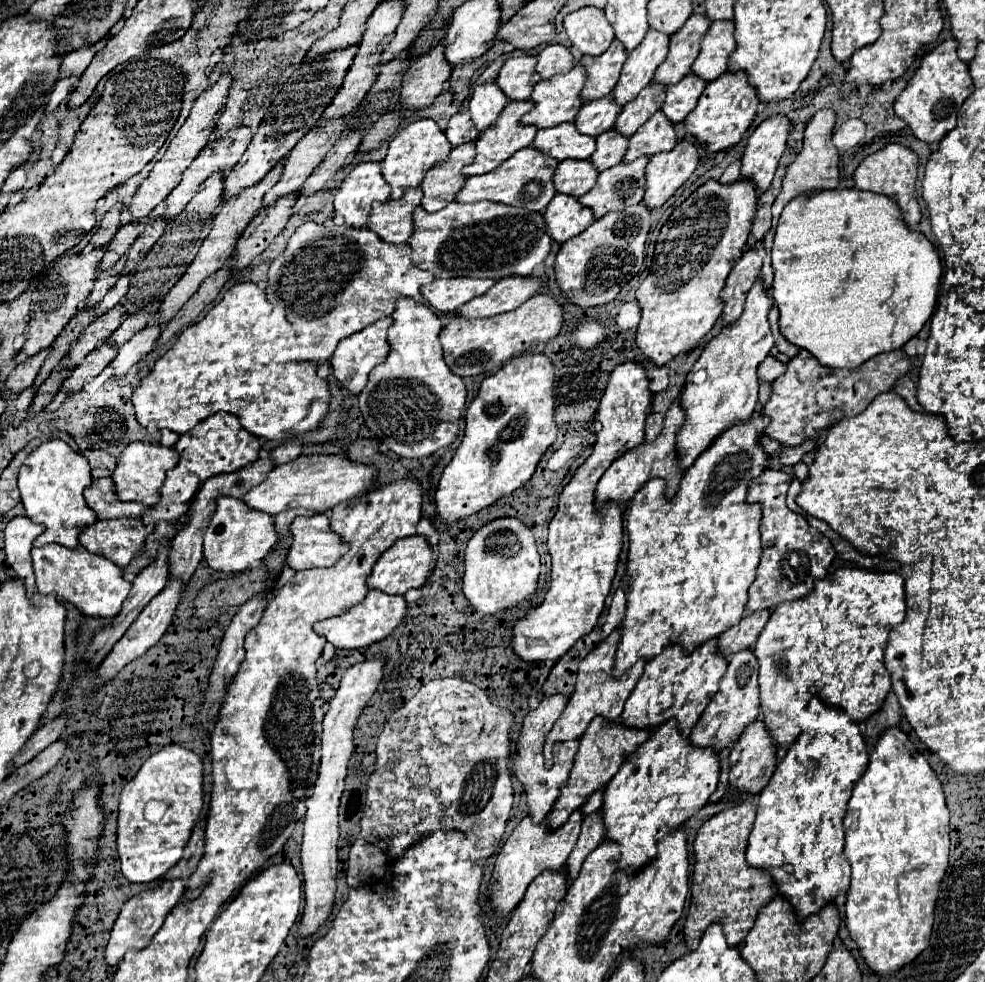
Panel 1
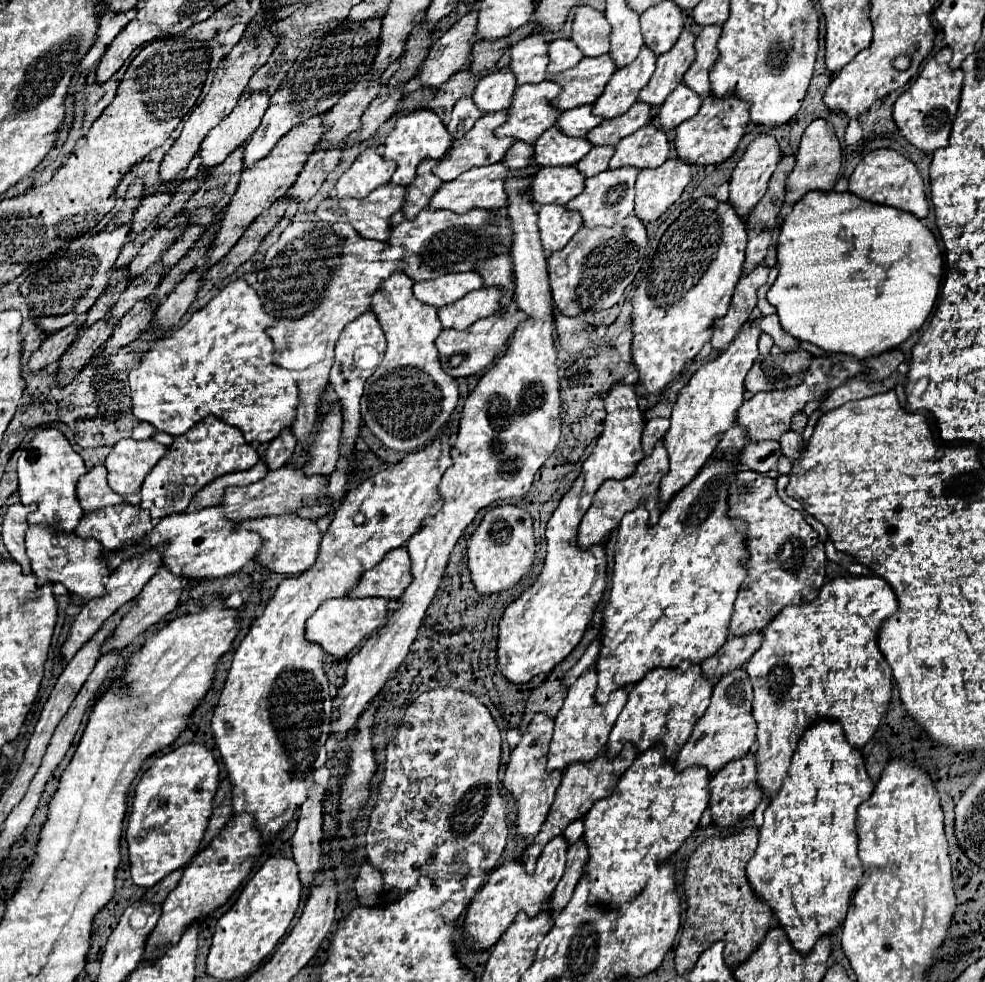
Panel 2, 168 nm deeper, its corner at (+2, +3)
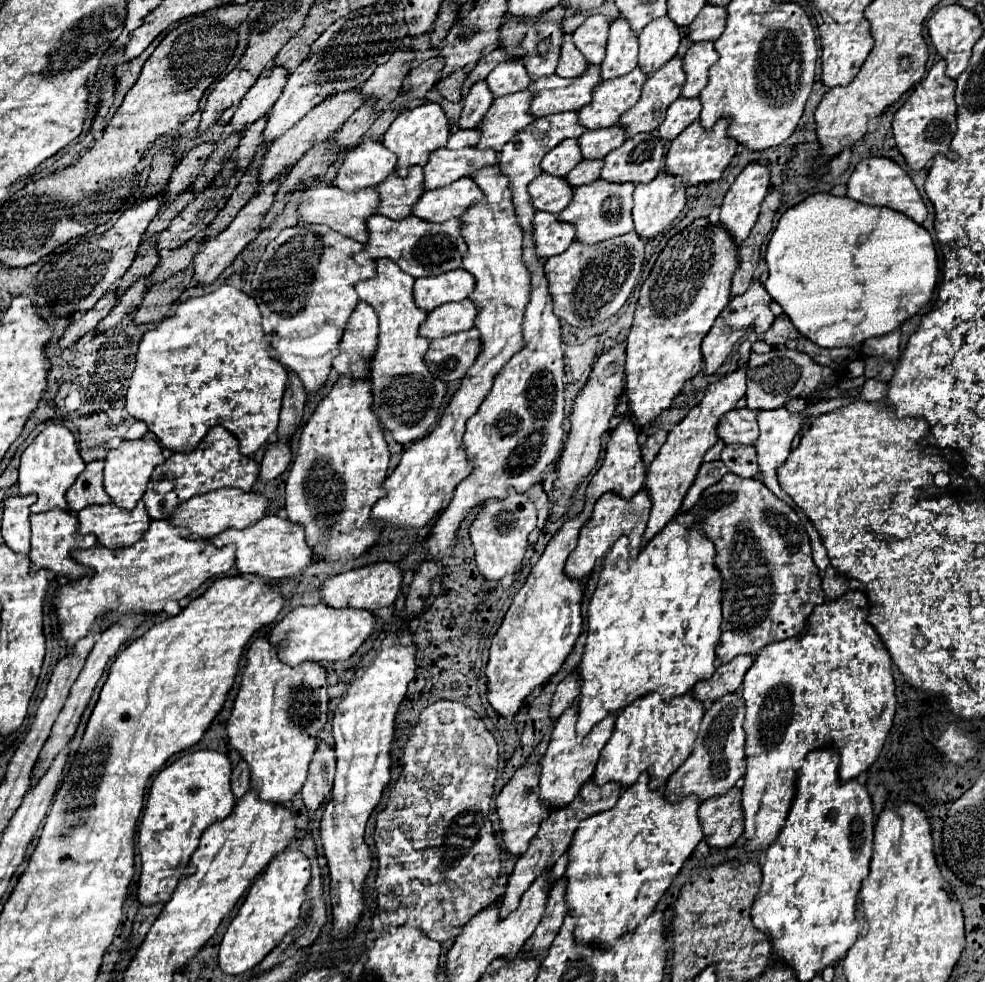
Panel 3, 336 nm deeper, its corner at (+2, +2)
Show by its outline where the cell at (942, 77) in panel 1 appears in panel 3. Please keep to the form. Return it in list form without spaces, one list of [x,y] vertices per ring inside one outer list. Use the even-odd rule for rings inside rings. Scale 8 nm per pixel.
[[[939,60],[925,74],[925,78],[915,86],[907,102],[893,116],[893,136],[897,150],[903,154],[911,170],[923,170],[935,154],[947,154],[951,138],[955,136],[955,80],[945,76],[945,62]]]

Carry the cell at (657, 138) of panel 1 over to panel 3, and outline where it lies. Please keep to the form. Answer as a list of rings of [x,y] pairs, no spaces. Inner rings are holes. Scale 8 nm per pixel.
[[[637,134],[633,138],[627,138],[617,150],[609,152],[603,160],[601,178],[623,184],[647,184],[651,182],[659,172],[663,164],[663,142],[655,138],[653,134]]]

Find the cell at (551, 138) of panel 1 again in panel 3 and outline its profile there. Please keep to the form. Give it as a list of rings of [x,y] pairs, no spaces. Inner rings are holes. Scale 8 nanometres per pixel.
[[[563,140],[557,144],[541,162],[541,168],[545,174],[563,178],[569,170],[573,170],[581,162],[581,152],[577,140]]]

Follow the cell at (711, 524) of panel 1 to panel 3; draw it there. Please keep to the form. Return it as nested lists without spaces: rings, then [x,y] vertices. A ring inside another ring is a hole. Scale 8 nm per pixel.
[[[693,512],[673,518],[633,560],[629,556],[625,536],[617,540],[609,556],[603,560],[601,578],[587,610],[587,642],[579,662],[579,718],[577,738],[583,740],[591,728],[607,714],[619,714],[625,706],[651,692],[659,692],[663,700],[673,700],[693,690],[701,680],[709,680],[715,672],[715,648],[721,636],[721,576],[713,568],[713,544],[697,532]]]

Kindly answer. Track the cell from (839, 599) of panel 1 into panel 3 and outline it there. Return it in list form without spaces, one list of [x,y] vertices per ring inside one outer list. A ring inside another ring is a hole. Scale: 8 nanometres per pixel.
[[[849,590],[839,600],[825,602],[819,608],[815,608],[809,622],[807,622],[807,632],[801,638],[789,638],[789,640],[765,646],[761,650],[761,654],[757,656],[757,660],[753,662],[753,666],[749,668],[749,672],[745,674],[745,680],[743,680],[745,722],[743,722],[743,728],[747,732],[747,744],[745,744],[747,772],[745,772],[745,784],[741,788],[741,808],[743,808],[743,816],[745,816],[745,832],[743,832],[743,836],[745,836],[745,850],[747,852],[767,850],[777,840],[777,836],[781,832],[781,826],[783,826],[783,822],[785,822],[785,818],[789,814],[789,808],[791,808],[801,758],[805,758],[809,752],[813,752],[813,748],[815,750],[833,748],[839,754],[839,758],[841,758],[841,762],[839,762],[839,778],[841,778],[841,782],[849,782],[849,780],[857,778],[859,774],[869,770],[869,766],[877,760],[877,756],[879,756],[879,752],[881,752],[881,748],[883,748],[883,744],[887,740],[887,734],[889,734],[889,730],[893,726],[897,700],[895,700],[895,682],[893,682],[893,672],[891,672],[891,656],[889,656],[885,644],[881,642],[879,634],[875,632],[875,628],[869,624],[867,616],[869,616],[869,600],[867,600],[867,596],[863,592]]]

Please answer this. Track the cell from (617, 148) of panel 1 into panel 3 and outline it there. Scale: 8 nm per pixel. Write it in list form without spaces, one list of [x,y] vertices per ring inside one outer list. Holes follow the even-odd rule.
[[[583,160],[579,162],[567,176],[565,180],[577,188],[577,186],[583,186],[583,184],[591,184],[599,178],[599,172],[601,172],[601,164],[603,160]]]

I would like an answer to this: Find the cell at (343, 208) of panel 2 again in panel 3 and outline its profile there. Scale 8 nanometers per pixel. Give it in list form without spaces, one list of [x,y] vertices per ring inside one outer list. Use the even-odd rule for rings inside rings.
[[[315,182],[315,184],[307,186],[303,196],[299,198],[297,214],[299,214],[299,220],[305,224],[325,224],[331,230],[365,244],[365,240],[367,240],[365,220],[375,214],[375,208],[377,208],[377,190],[373,190],[373,188],[361,188],[357,192],[345,192],[333,184]]]

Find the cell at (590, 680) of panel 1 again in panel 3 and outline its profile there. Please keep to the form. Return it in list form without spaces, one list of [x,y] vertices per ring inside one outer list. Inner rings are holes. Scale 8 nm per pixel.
[[[571,706],[565,710],[565,714],[555,722],[555,730],[549,742],[549,748],[541,760],[541,782],[539,782],[539,800],[549,808],[565,808],[575,800],[581,786],[593,776],[595,764],[599,758],[599,752],[607,744],[607,740],[613,734],[615,716],[607,716],[601,720],[585,740],[577,740],[575,736],[575,722],[577,722],[577,706]]]

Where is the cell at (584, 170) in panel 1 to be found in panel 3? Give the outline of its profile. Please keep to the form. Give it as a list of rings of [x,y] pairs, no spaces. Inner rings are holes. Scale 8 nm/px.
[[[539,174],[529,184],[529,194],[531,194],[531,204],[535,210],[559,214],[571,202],[573,188],[567,184],[565,178]]]

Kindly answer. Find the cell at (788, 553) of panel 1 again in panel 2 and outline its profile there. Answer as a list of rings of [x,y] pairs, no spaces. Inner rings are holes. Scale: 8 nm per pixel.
[[[741,471],[729,487],[729,515],[747,521],[749,545],[749,575],[743,581],[729,631],[735,635],[753,629],[763,631],[765,625],[785,607],[809,603],[819,595],[825,581],[827,555],[819,533],[777,495],[775,479],[757,471]]]

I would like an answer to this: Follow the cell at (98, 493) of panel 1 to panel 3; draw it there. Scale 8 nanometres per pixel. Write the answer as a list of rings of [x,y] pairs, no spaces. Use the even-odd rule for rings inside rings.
[[[103,460],[89,462],[87,468],[77,476],[75,484],[65,496],[69,510],[79,512],[89,504],[109,504],[109,496],[103,488]]]

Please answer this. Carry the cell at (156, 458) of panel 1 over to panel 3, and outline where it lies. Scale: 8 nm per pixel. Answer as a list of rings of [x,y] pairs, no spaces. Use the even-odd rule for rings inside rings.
[[[145,438],[133,440],[133,442],[123,440],[119,444],[119,448],[109,450],[109,454],[105,458],[105,480],[103,480],[105,492],[111,496],[113,504],[117,504],[119,508],[133,510],[135,504],[145,494],[145,488],[147,488],[153,468],[163,462],[165,462],[163,448],[157,444],[157,440],[145,440]]]

